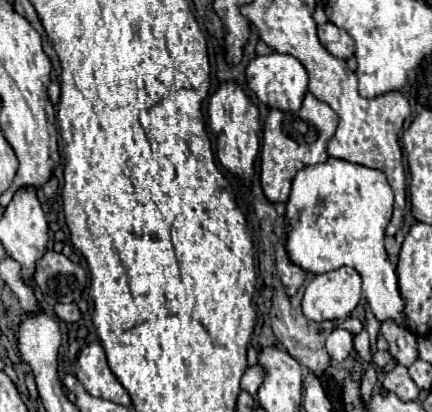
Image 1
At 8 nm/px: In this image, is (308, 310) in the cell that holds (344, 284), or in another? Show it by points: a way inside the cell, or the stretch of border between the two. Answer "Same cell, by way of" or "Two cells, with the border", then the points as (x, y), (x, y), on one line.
Same cell, by way of (313, 294)

